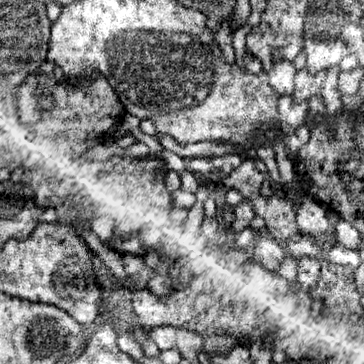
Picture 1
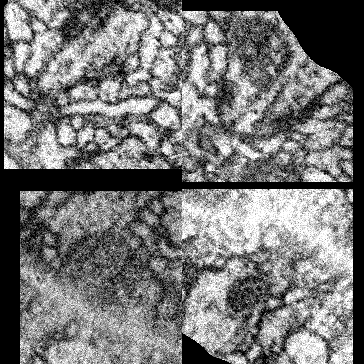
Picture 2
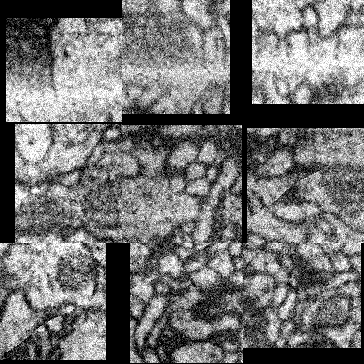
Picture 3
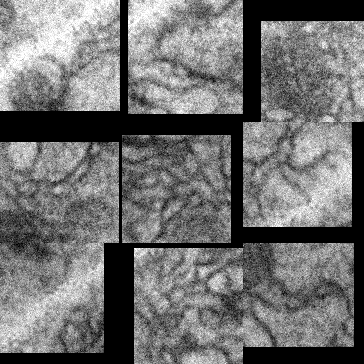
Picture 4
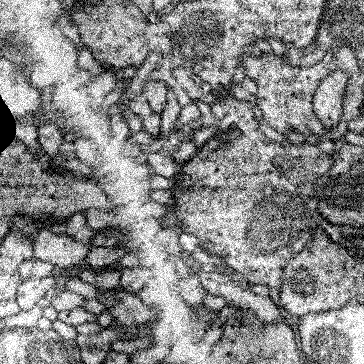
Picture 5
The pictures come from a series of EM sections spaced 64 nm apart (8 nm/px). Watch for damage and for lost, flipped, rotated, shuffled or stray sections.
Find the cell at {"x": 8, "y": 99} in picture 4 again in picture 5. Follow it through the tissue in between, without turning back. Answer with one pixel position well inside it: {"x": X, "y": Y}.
{"x": 353, "y": 358}

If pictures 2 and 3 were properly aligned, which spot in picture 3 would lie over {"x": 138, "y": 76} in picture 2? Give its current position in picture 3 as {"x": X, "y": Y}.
{"x": 230, "y": 263}

